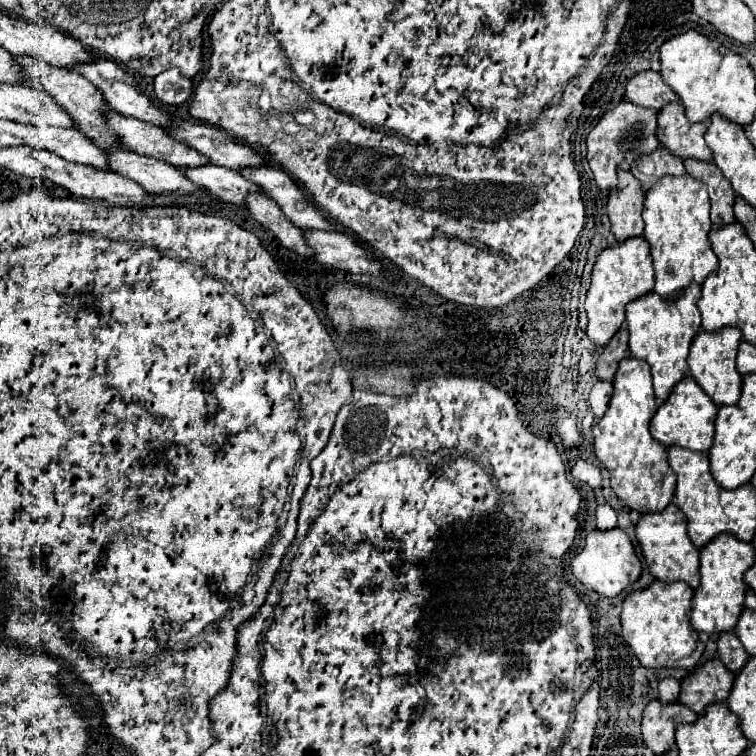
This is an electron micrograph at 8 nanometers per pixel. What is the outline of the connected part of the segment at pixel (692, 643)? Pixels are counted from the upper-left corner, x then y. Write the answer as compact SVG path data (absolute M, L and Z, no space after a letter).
M655 581L649 589L635 591L627 595L621 611L623 639L633 649L641 665L649 669L677 667L693 669L703 655L703 649L697 649L699 635L689 625L693 589L687 583L663 583Z

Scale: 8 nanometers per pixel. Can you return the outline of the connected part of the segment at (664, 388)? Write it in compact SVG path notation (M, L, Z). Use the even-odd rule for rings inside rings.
M689 285L689 289L673 299L665 301L657 293L649 293L627 305L627 329L629 329L629 351L631 357L647 361L653 375L655 397L663 403L677 385L687 375L687 355L693 337L701 331L701 313L697 301L701 299L701 287Z

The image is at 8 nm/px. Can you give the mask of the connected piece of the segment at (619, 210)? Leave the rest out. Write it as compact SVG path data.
M619 171L619 185L617 185L615 191L609 193L609 203L607 203L607 213L609 213L609 221L611 221L611 233L613 233L617 243L643 235L643 219L641 219L643 201L645 201L645 193L641 191L641 183L631 173Z

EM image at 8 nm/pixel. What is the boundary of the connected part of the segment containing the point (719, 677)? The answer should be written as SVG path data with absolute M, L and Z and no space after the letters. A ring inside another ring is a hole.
M713 659L701 665L697 673L685 677L679 701L701 715L705 713L707 705L727 701L729 689L733 687L733 677L735 675L719 659Z

